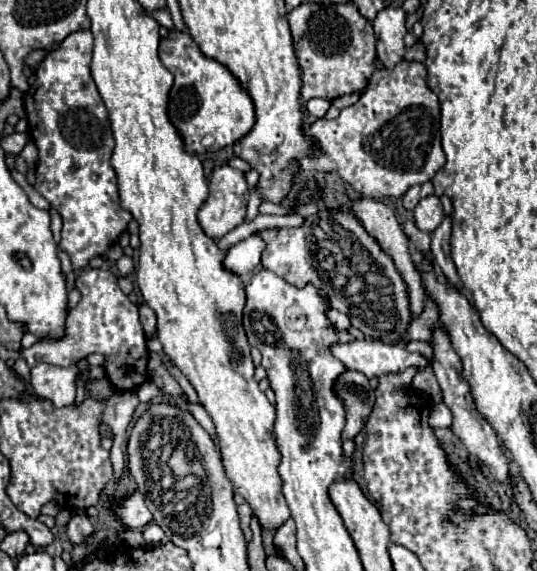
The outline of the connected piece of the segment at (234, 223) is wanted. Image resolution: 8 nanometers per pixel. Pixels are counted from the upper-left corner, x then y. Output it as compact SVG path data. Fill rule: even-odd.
M230 165L216 167L210 175L210 197L198 213L204 233L212 239L220 239L238 227L246 217L248 197L250 187L242 171Z

